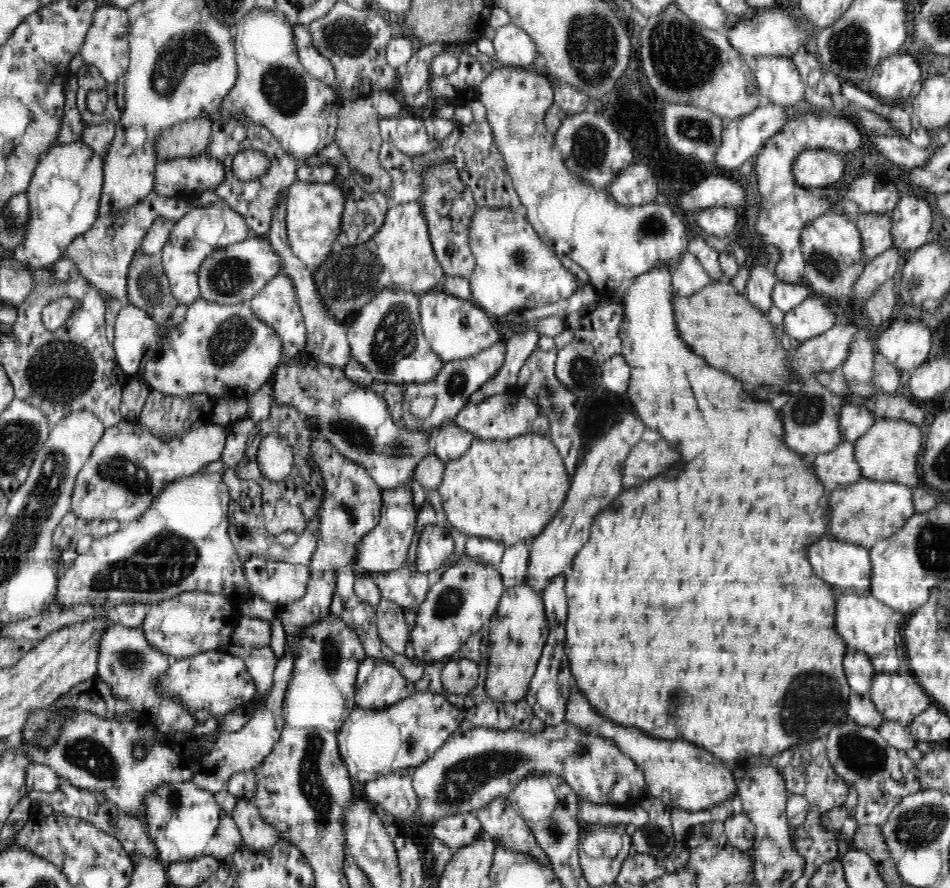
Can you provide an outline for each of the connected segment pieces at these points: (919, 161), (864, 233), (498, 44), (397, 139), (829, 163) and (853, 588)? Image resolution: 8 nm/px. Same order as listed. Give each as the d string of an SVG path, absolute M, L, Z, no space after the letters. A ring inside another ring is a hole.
M874 133L874 146L894 164L907 167L921 167L930 154L922 147L916 147L909 139L898 135Z
M868 212L856 218L857 229L860 231L863 259L872 260L878 254L886 252L893 246L891 233L891 215Z
M509 23L496 31L492 42L501 64L533 69L532 62L539 56L538 47L531 35L522 28Z
M410 114L380 118L379 130L383 140L390 141L398 150L410 156L425 155L440 146L440 142L428 134L422 119Z
M824 148L800 152L792 165L796 184L805 189L817 190L838 182L844 172L845 155Z
M824 534L818 542L814 542L808 548L808 560L810 560L809 564L812 565L814 575L826 581L836 591L854 594L870 592L872 568L868 549L837 539L829 540Z

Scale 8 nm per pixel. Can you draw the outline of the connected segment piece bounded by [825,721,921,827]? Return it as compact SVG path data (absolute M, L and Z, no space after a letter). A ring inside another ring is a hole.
M847 721L836 725L827 734L825 743L832 768L858 793L853 815L859 825L881 827L902 798L921 790L916 761L905 752L890 746L875 728Z

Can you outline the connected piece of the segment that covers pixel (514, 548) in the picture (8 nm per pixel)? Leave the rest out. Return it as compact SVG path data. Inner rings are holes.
M518 542L506 546L497 570L502 576L501 582L505 588L526 584L525 575L528 574L529 543Z

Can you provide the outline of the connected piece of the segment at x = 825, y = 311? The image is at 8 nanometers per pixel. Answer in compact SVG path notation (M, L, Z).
M808 297L785 313L780 330L785 330L792 342L801 343L824 334L836 324L834 322L836 315L824 299Z

